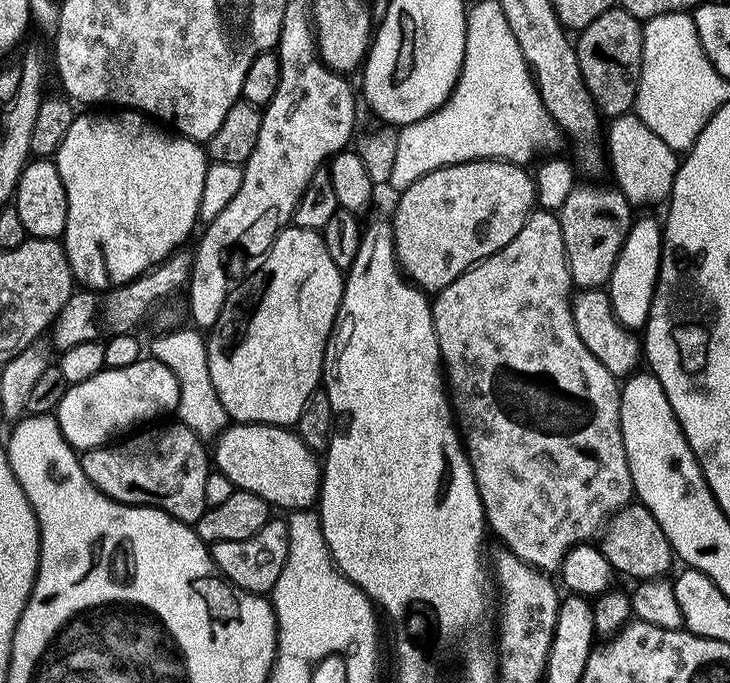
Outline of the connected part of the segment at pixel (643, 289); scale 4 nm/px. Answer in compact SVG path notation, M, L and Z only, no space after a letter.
M637 219L628 231L628 237L618 254L618 262L612 271L612 279L606 285L614 314L627 328L640 330L648 322L652 296L656 292L656 279L660 276L661 251L661 221L659 219L657 221Z

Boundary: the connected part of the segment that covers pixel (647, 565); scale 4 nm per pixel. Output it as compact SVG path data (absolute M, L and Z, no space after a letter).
M629 502L625 508L613 514L603 529L598 547L613 570L633 576L636 582L664 578L673 571L672 543L666 538L662 526L658 526L654 514L650 514L650 510L639 502Z

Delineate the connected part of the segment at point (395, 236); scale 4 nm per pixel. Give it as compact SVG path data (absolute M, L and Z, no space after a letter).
M474 160L466 161L464 164L446 165L444 168L435 169L428 172L424 176L418 178L413 185L399 193L400 201L396 204L396 213L390 216L392 225L392 241L396 247L396 262L400 265L400 271L411 283L417 288L428 294L440 292L446 286L450 286L450 282L454 282L454 278L458 278L463 272L473 268L476 264L482 263L486 258L490 258L490 254L494 254L498 250L502 250L502 246L506 246L514 238L514 234L518 234L518 230L522 230L522 226L527 222L528 217L532 215L538 204L538 193L536 191L536 181L531 171L527 172L527 167L519 164L509 163L506 160Z

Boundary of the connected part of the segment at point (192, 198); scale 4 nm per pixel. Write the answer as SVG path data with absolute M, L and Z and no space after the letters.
M116 110L113 113L113 116L77 115L70 130L66 130L66 138L62 138L62 146L54 157L58 166L58 174L62 178L62 186L66 186L66 202L68 203L62 243L66 250L66 258L70 262L73 281L88 290L115 288L118 284L128 284L131 280L137 280L143 272L161 264L167 256L171 256L183 245L180 243L191 234L192 227L198 224L202 202L202 182L206 182L206 170L210 163L207 151L197 141L165 130L159 123L149 119L147 115L135 110Z

